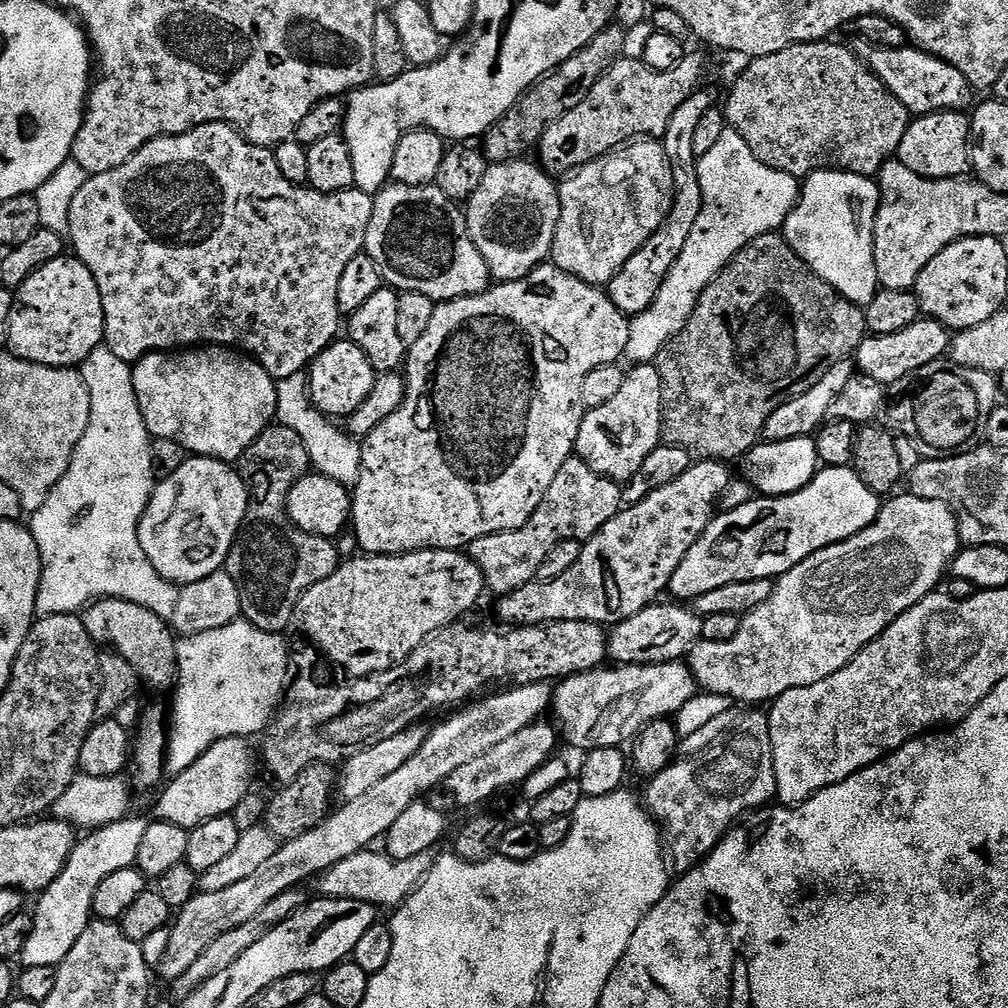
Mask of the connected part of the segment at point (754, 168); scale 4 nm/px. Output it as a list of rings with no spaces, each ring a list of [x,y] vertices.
[[[725,130],[722,138],[714,142],[710,154],[699,157],[696,178],[700,183],[700,213],[694,222],[694,230],[690,230],[690,238],[686,238],[686,246],[682,246],[654,302],[642,314],[631,317],[628,326],[628,341],[623,355],[625,361],[629,360],[629,365],[650,364],[655,361],[656,355],[686,326],[704,287],[734,259],[736,253],[741,252],[750,242],[754,242],[754,238],[765,236],[767,232],[783,229],[786,218],[796,207],[802,187],[797,177],[766,166],[753,152],[749,152],[743,146],[738,147],[738,137],[731,130]]]

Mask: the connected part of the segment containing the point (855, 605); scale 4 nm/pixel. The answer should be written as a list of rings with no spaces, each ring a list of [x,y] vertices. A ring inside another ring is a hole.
[[[911,494],[900,495],[893,495],[881,507],[878,518],[873,524],[866,526],[866,530],[810,554],[810,558],[798,562],[798,566],[794,566],[784,576],[779,577],[772,584],[772,593],[766,598],[766,602],[762,602],[762,606],[758,606],[752,612],[747,612],[742,617],[738,634],[734,634],[734,638],[730,638],[730,642],[706,642],[705,640],[697,642],[686,657],[686,667],[696,679],[697,685],[705,693],[712,693],[713,696],[727,696],[733,702],[741,700],[744,704],[752,704],[748,706],[767,705],[769,702],[777,700],[782,694],[786,694],[786,690],[794,690],[802,686],[814,686],[814,682],[822,682],[822,678],[830,678],[830,674],[838,674],[838,670],[842,670],[842,666],[850,663],[867,644],[877,640],[903,612],[910,610],[910,606],[914,606],[922,598],[926,598],[932,592],[937,591],[949,571],[953,558],[962,547],[960,526],[956,522],[955,514],[942,502],[918,498]]]

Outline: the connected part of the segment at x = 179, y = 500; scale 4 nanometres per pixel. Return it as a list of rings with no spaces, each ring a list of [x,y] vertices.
[[[197,456],[185,459],[174,474],[163,477],[152,489],[152,497],[140,519],[138,538],[144,556],[163,579],[177,586],[206,579],[210,574],[221,571],[228,559],[240,527],[244,525],[244,515],[248,512],[248,487],[239,471],[231,463],[215,460],[212,456]]]

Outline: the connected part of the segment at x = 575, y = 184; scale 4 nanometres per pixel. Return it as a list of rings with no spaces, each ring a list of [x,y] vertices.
[[[656,138],[629,142],[577,168],[558,188],[560,213],[552,239],[551,263],[587,284],[611,284],[618,270],[664,223],[670,207],[664,184],[666,188],[671,178],[668,150]]]

